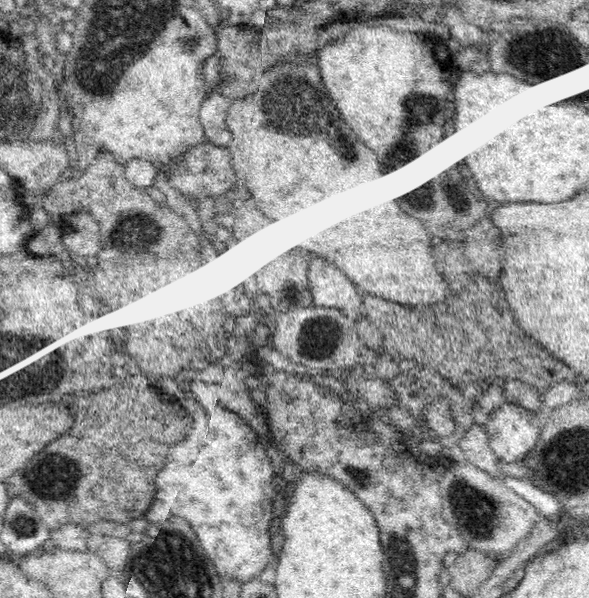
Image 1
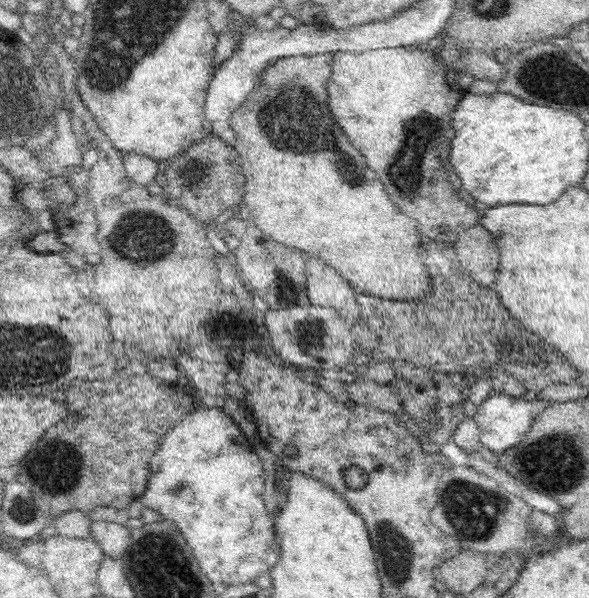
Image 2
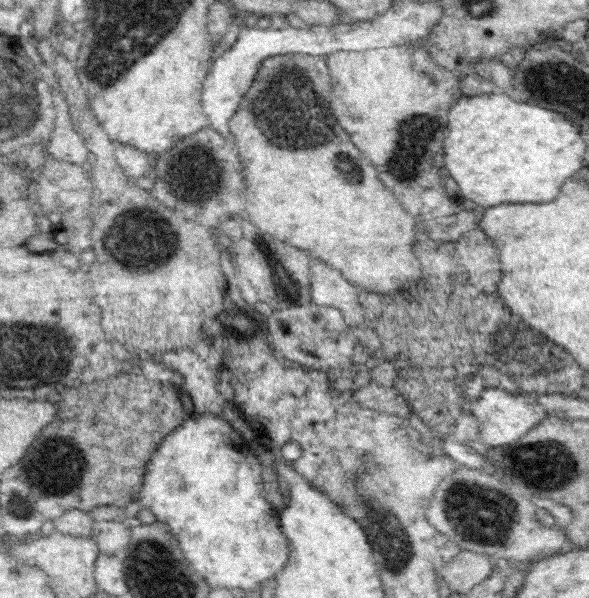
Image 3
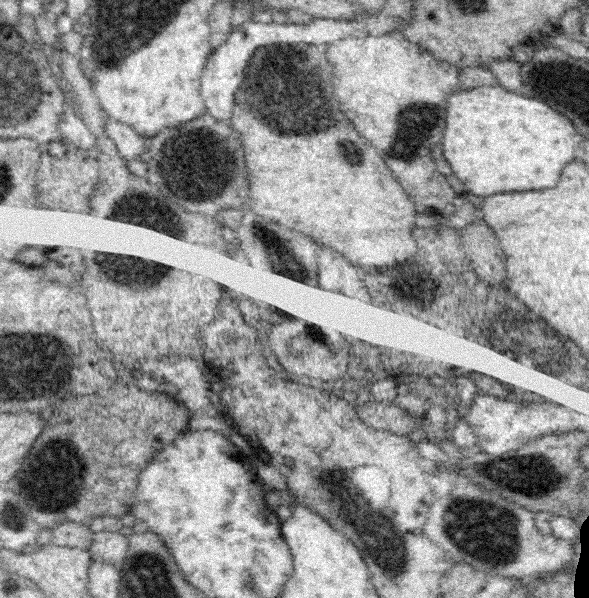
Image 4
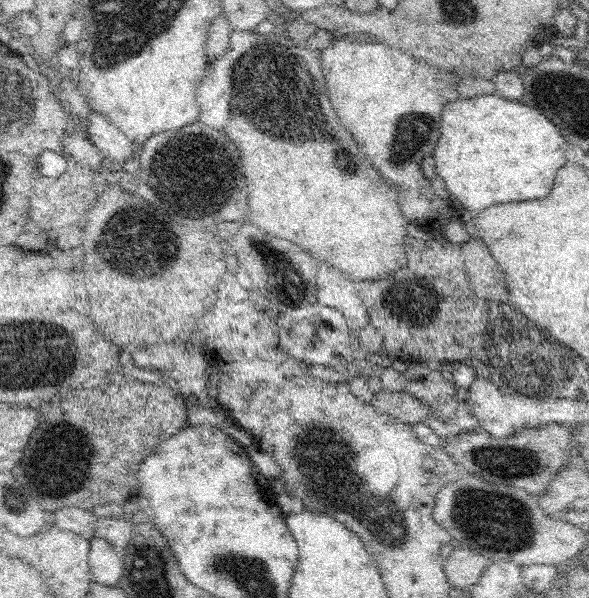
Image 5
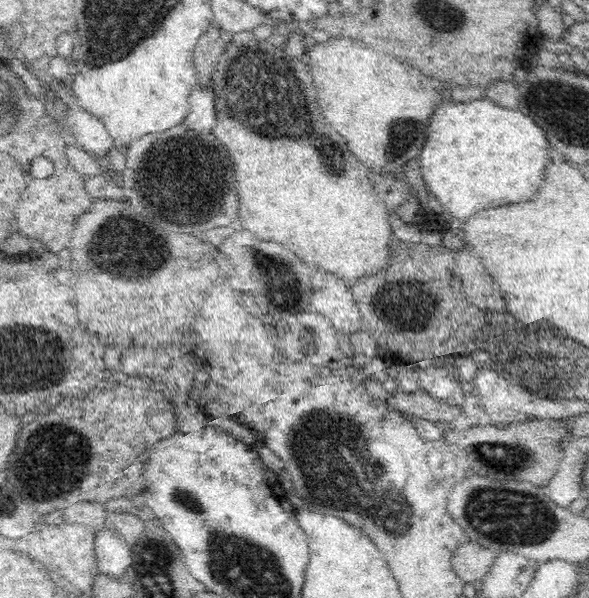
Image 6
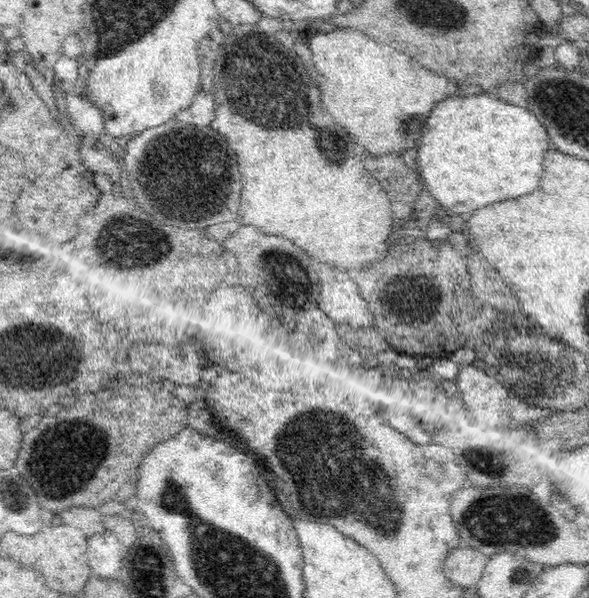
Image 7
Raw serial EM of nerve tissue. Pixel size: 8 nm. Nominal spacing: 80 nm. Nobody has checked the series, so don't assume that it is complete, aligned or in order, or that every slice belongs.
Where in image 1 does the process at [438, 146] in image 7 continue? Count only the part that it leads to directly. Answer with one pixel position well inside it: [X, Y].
[520, 151]

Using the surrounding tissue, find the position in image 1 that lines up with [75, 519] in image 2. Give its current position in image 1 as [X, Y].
[74, 530]

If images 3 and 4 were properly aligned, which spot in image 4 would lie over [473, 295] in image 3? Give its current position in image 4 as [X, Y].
[476, 282]

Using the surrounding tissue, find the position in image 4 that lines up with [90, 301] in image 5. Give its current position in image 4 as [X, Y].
[87, 313]

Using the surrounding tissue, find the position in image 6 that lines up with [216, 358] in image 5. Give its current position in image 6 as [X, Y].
[207, 362]

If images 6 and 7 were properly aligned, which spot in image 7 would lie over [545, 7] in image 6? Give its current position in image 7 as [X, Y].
[550, 1]

